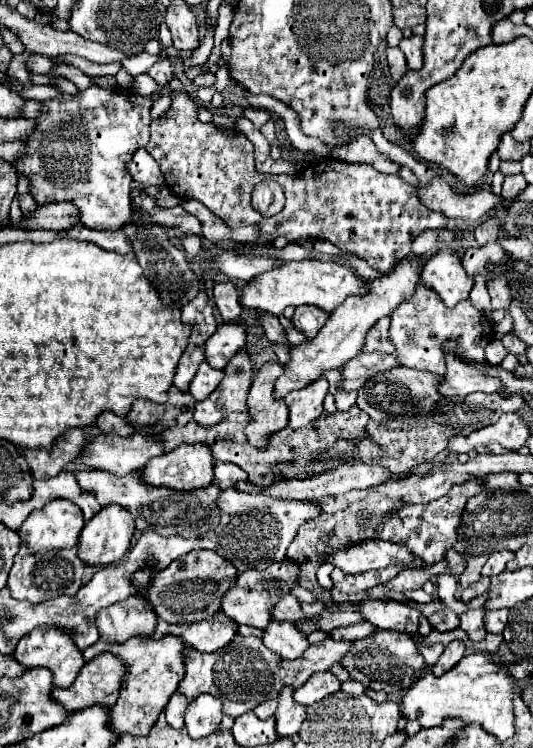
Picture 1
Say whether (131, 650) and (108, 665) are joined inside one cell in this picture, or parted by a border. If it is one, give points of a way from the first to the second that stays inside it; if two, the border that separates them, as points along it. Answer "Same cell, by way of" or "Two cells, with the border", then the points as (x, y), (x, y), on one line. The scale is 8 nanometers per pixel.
Two cells, with the border (86, 662), (90, 662), (101, 652), (111, 652), (112, 655), (119, 656), (125, 663), (126, 672), (123, 676), (120, 696), (115, 705), (111, 707)

